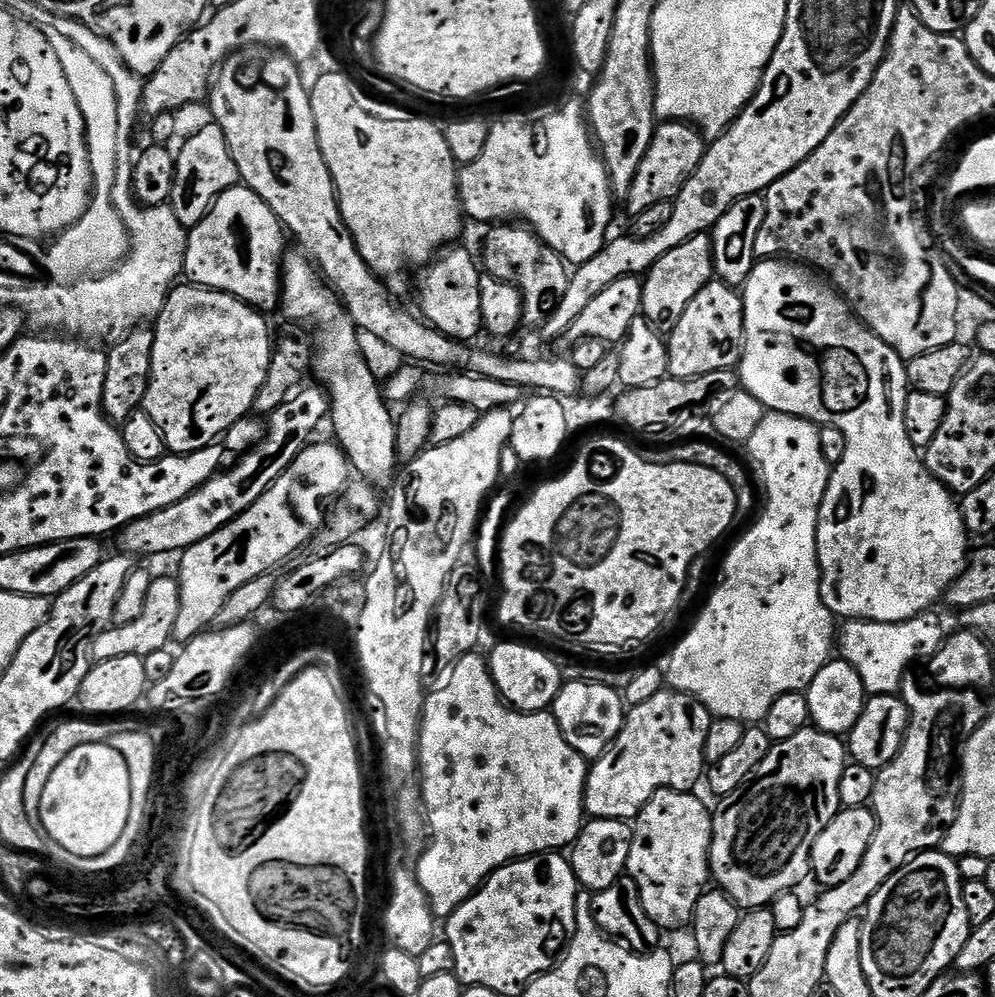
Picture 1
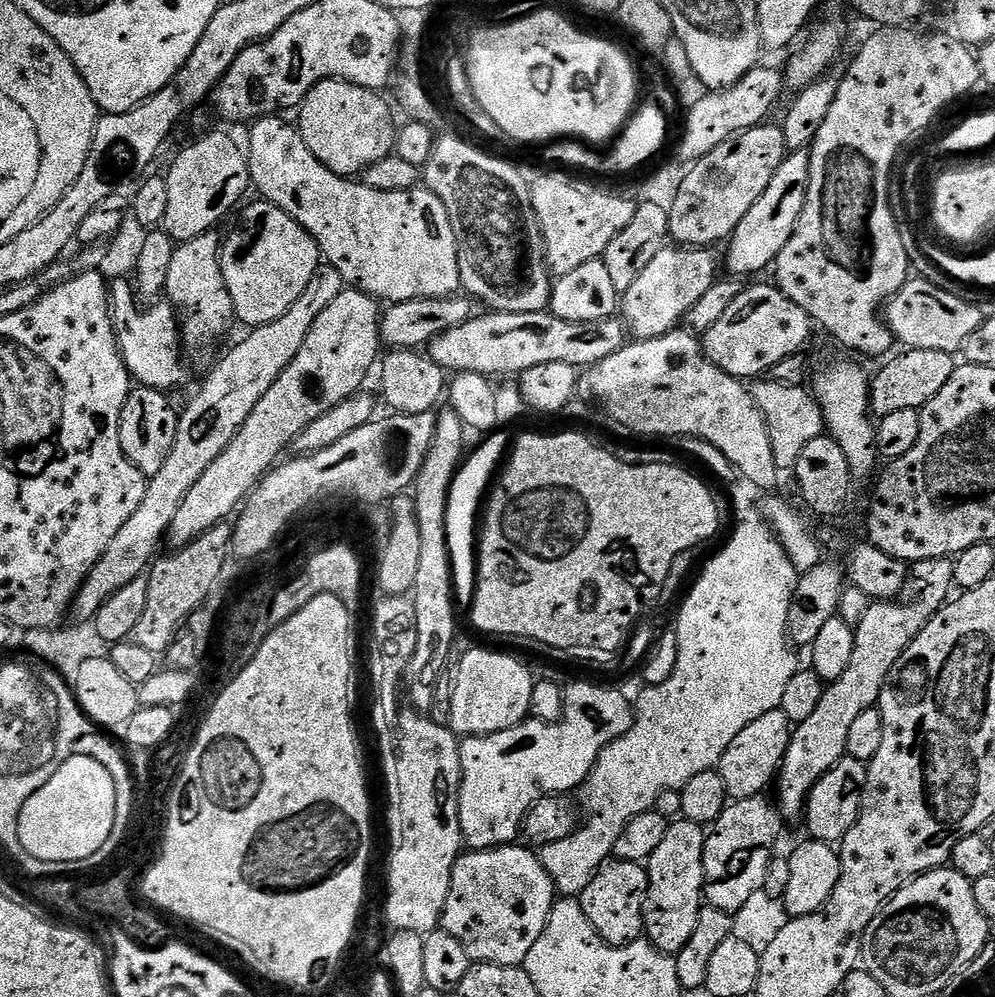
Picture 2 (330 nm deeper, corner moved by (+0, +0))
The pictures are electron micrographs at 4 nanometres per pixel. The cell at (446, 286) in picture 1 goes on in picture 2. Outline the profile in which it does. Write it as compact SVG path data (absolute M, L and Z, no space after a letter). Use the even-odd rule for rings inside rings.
M279 115L261 116L259 120L251 125L252 133L248 136L248 144L246 143L248 174L251 187L253 189L257 188L260 191L259 195L263 199L274 206L278 206L286 214L290 214L290 218L294 218L310 233L314 238L314 242L320 247L321 257L330 266L334 266L334 270L338 270L338 274L342 274L345 285L355 286L366 295L375 296L377 300L387 302L388 304L406 302L414 298L454 296L461 291L458 246L456 245L454 226L451 224L451 216L448 213L448 209L431 190L425 186L417 186L410 190L402 190L401 192L383 192L382 190L374 190L363 182L357 182L355 179L347 176L334 174L323 162L318 158L314 158L314 154L310 154L310 150L302 138L299 127L295 123L287 124L286 121L280 119L284 118L281 118Z

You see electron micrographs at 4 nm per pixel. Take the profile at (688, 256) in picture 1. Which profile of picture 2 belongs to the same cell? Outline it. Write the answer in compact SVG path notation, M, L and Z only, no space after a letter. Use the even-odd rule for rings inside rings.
M789 152L782 166L770 178L770 186L766 186L766 194L746 210L746 218L738 222L727 241L728 269L731 275L741 278L752 278L755 272L763 268L771 269L775 265L778 254L782 254L782 246L790 242L790 234L794 234L794 226L798 226L798 218L802 218L802 206L806 206L806 190L810 178L810 158L808 152Z

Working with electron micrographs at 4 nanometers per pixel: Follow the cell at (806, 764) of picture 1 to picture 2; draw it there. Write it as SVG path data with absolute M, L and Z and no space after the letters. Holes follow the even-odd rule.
M946 556L926 558L911 565L910 576L921 584L916 597L905 604L896 600L869 603L860 623L854 628L854 655L850 657L850 666L846 666L846 674L831 681L825 687L822 702L818 702L814 714L810 714L806 722L793 727L792 741L786 750L784 761L780 764L778 779L774 784L774 800L785 821L799 821L803 817L804 805L808 803L812 787L845 756L846 734L850 734L854 718L858 718L862 710L870 710L879 705L880 692L884 689L884 683L894 662L902 658L913 638L932 621L945 604L949 603L956 583L954 559Z

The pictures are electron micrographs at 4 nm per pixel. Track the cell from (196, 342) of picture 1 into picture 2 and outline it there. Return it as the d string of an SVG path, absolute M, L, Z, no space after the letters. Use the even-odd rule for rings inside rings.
M213 230L202 234L198 238L190 238L177 243L174 250L174 259L170 262L170 274L166 274L164 292L167 299L182 313L182 332L187 343L188 340L192 344L214 343L219 336L227 334L228 323L233 323L236 314L226 286L226 278L222 274L222 262L220 261L222 236L221 233L218 233L219 231Z

